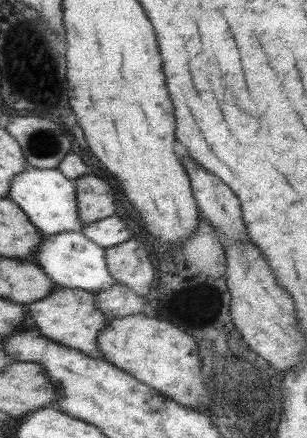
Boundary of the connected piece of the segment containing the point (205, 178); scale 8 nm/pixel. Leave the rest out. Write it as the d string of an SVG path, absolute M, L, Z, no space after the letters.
M189 155L182 163L192 179L193 192L201 215L221 233L232 239L242 239L247 229L239 197L227 187L220 177L213 175Z

